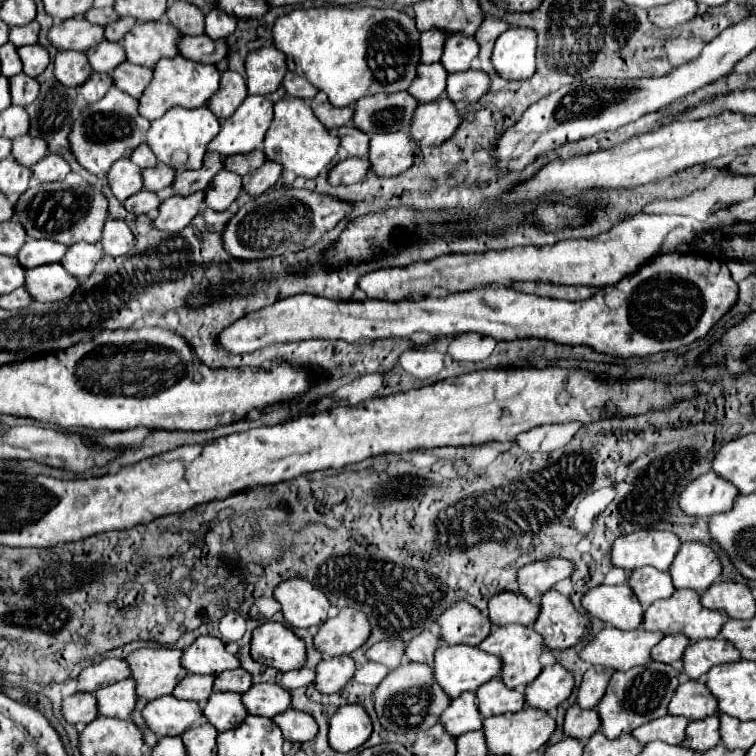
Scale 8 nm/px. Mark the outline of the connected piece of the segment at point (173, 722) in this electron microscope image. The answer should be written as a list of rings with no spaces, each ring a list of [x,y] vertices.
[[[164,695],[160,699],[150,701],[142,711],[148,727],[164,737],[164,735],[182,735],[194,725],[204,723],[204,713],[200,703],[176,699],[172,695]]]

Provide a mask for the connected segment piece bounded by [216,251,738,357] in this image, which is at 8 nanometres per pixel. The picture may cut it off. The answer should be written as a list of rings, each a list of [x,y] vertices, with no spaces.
[[[666,253],[660,257],[652,257],[652,261],[644,263],[640,271],[624,277],[616,285],[600,289],[586,301],[570,303],[558,299],[544,299],[528,293],[520,293],[510,287],[488,285],[484,289],[474,289],[468,293],[450,293],[446,297],[434,299],[424,297],[420,301],[332,301],[316,295],[294,295],[288,299],[280,299],[270,307],[248,313],[232,325],[224,327],[216,337],[216,345],[230,353],[250,353],[276,343],[290,343],[302,339],[342,339],[342,341],[362,341],[362,339],[386,339],[386,337],[402,337],[408,339],[416,331],[428,335],[452,335],[460,331],[474,331],[480,335],[494,337],[496,341],[514,341],[514,339],[548,339],[554,343],[566,345],[586,345],[594,347],[600,353],[614,357],[644,357],[660,351],[672,351],[682,345],[690,345],[692,341],[704,337],[710,327],[734,305],[738,297],[738,287],[730,277],[728,265],[714,257],[692,255],[692,253]]]

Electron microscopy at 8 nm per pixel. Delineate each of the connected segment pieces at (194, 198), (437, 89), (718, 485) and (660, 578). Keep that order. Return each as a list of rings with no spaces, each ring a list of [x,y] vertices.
[[[194,193],[188,197],[174,195],[160,205],[160,213],[154,219],[154,225],[162,231],[178,233],[184,227],[190,225],[190,221],[200,213],[200,207],[204,203],[204,193]]]
[[[432,63],[432,65],[418,65],[416,71],[418,75],[414,83],[408,87],[410,95],[414,95],[420,103],[440,99],[440,95],[444,95],[444,85],[448,79],[444,67],[440,63]]]
[[[710,471],[706,475],[700,475],[682,491],[678,505],[688,515],[712,517],[716,513],[732,509],[732,501],[738,495],[740,491],[730,481],[724,481],[718,473]]]
[[[652,567],[632,571],[630,587],[644,607],[652,605],[658,599],[666,599],[676,591],[676,587],[672,585],[670,573],[664,573]]]

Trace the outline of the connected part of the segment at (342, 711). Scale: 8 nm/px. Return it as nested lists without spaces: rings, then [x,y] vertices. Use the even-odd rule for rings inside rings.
[[[344,705],[330,719],[328,741],[330,747],[346,753],[368,741],[372,735],[372,721],[364,707],[360,705]]]

